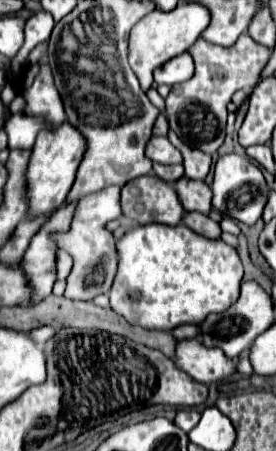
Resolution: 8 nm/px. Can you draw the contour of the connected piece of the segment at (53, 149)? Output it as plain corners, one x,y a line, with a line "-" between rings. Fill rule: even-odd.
66,122
58,126
58,132
38,134
38,140
30,156
30,166
28,166
28,206
30,206
28,216
30,218
50,214
50,210
58,208
62,200
66,200
74,184
78,164
82,162
84,150
86,150
86,140
82,140
82,136
78,136
78,132
74,132
74,128
70,128
70,124

